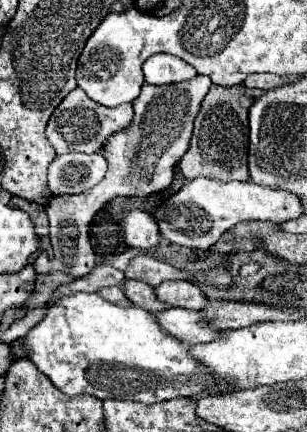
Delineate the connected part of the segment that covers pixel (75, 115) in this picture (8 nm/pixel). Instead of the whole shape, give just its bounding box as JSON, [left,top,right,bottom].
[47,87,133,155]

